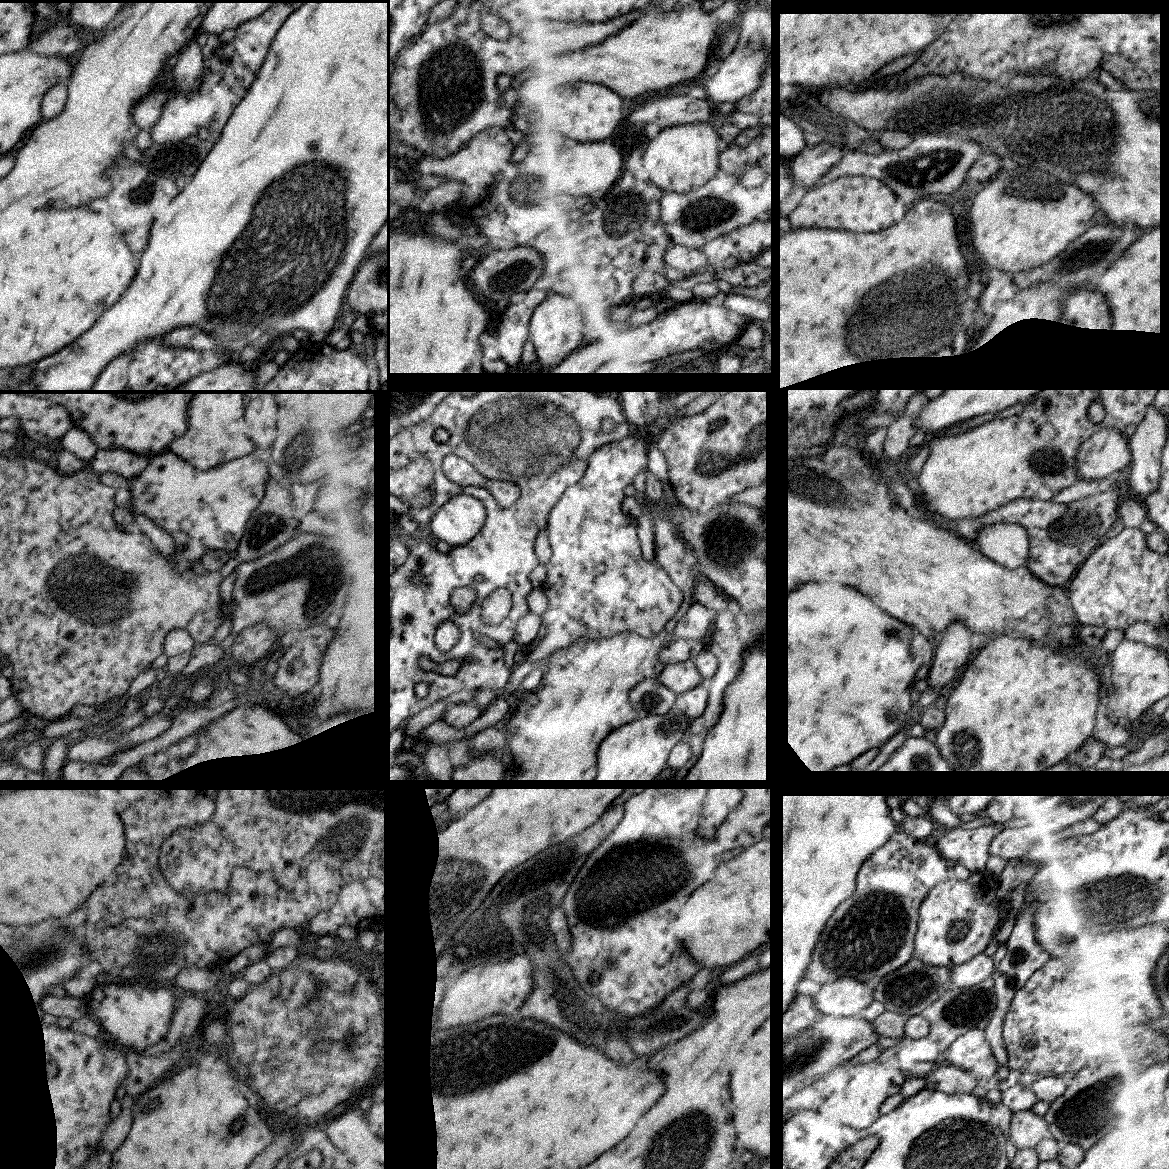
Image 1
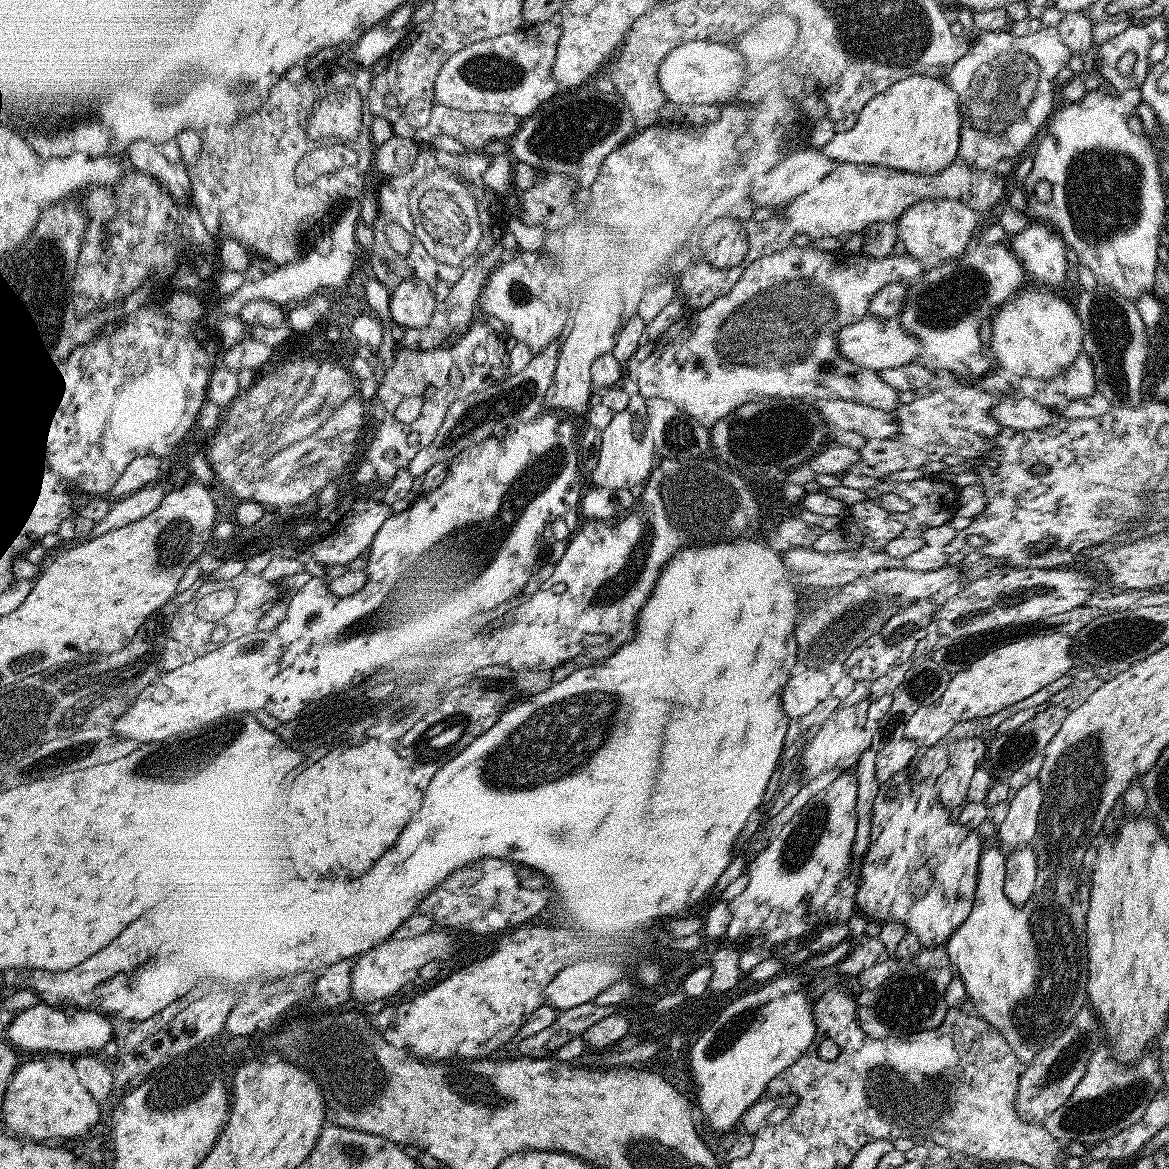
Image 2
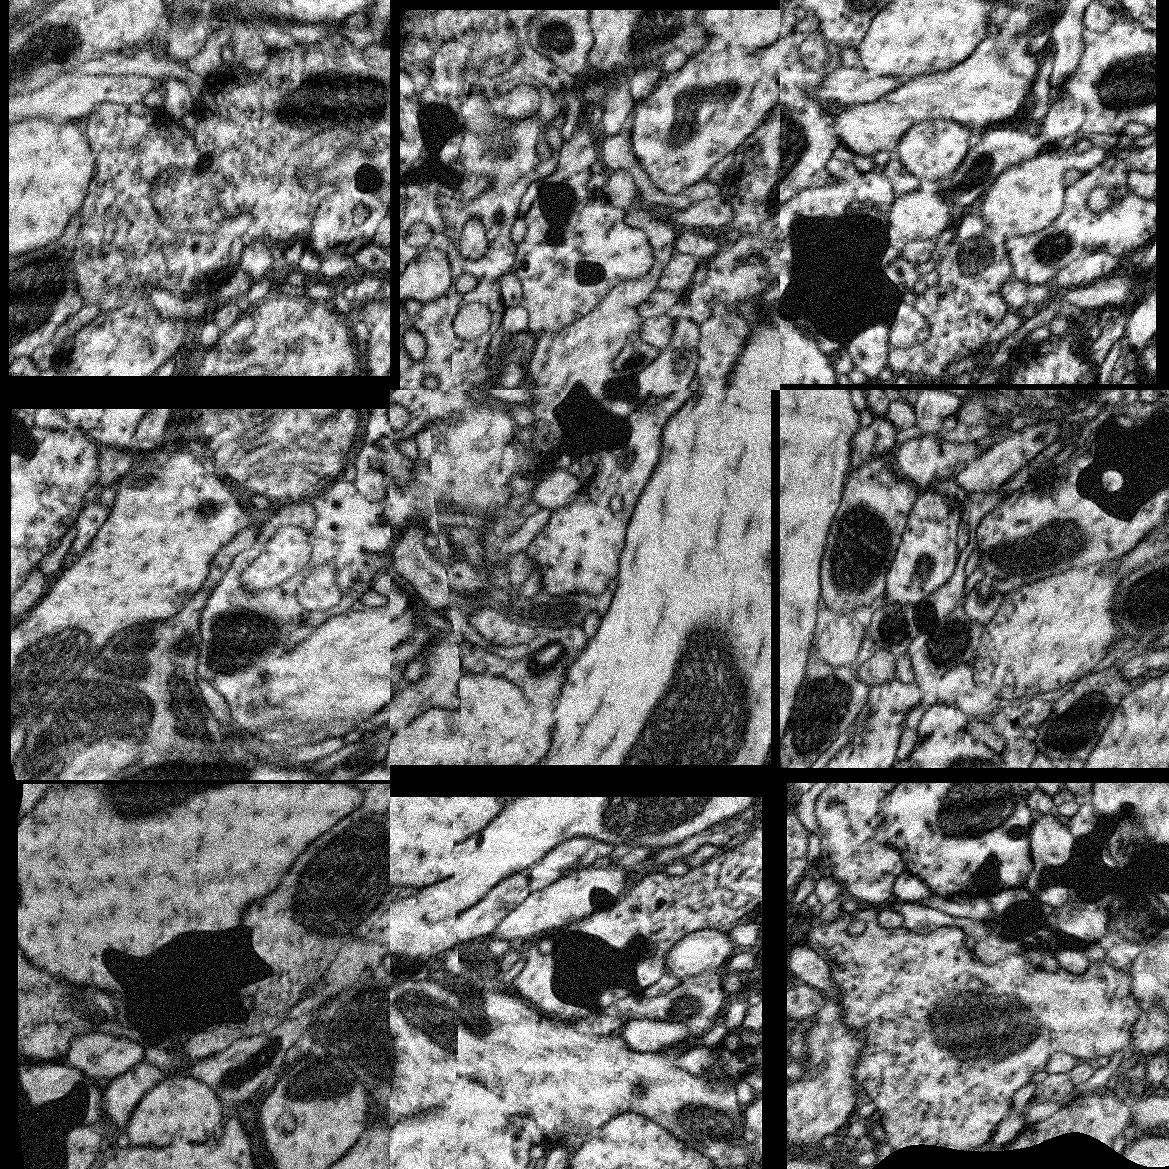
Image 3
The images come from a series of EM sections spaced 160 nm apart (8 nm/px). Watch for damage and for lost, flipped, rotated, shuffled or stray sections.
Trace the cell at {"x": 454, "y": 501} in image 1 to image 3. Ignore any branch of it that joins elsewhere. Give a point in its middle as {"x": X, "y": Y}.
{"x": 428, "y": 276}

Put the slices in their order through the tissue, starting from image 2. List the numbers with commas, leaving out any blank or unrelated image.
2, 3, 1

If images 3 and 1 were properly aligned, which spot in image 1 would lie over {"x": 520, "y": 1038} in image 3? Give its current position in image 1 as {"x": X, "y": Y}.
{"x": 907, "y": 555}

